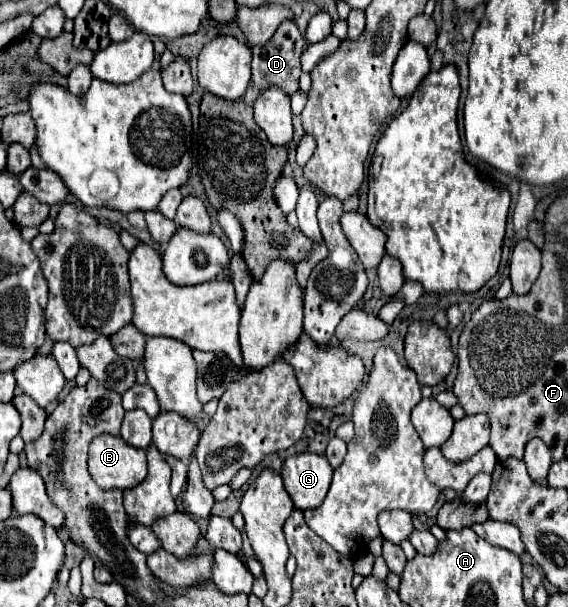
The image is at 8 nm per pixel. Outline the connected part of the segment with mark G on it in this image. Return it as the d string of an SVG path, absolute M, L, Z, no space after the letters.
M297 453L283 461L281 477L295 507L305 511L323 503L331 485L333 469L325 455Z

